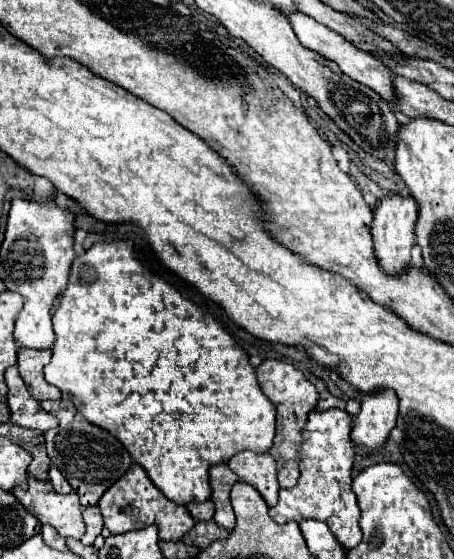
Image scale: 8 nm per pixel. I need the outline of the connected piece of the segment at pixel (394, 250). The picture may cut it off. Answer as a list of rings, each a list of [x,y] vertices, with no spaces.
[[[387,195],[379,205],[373,219],[373,241],[375,241],[375,257],[379,267],[387,275],[401,275],[411,265],[411,247],[415,245],[415,221],[417,221],[417,203],[411,197]]]

